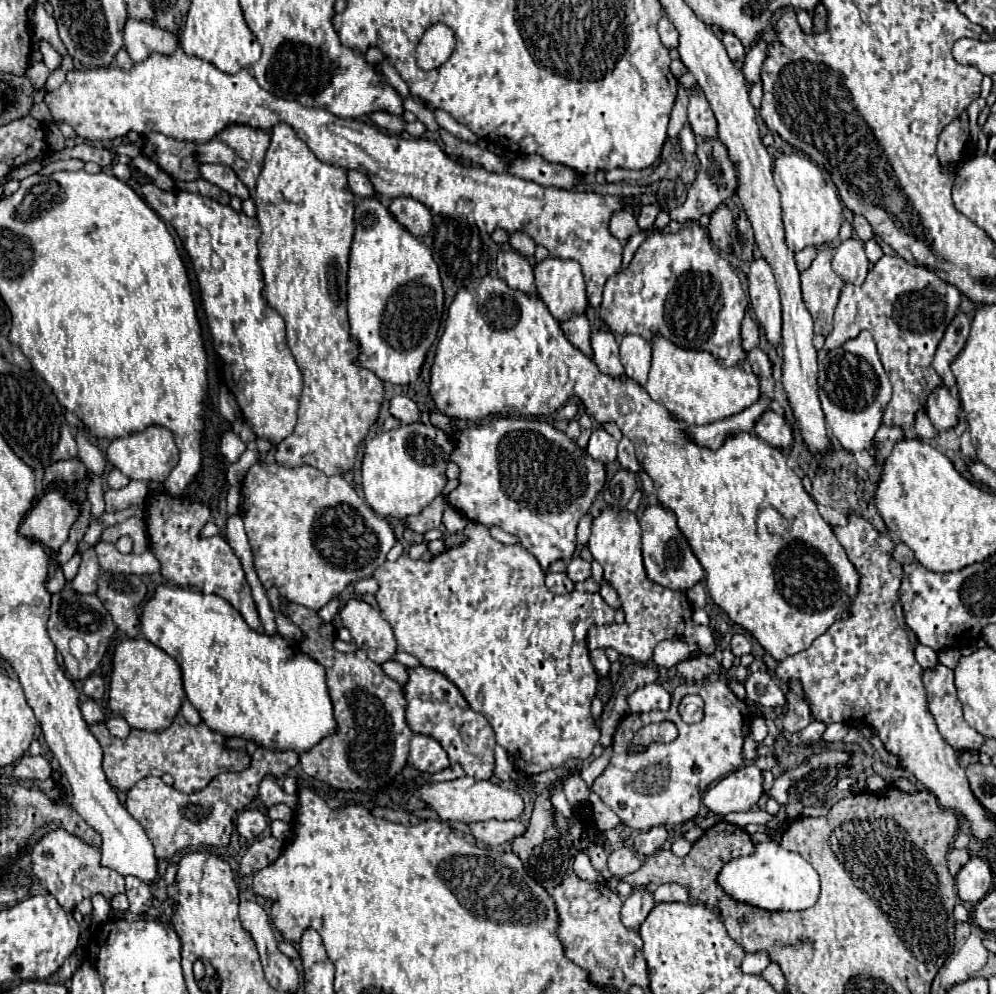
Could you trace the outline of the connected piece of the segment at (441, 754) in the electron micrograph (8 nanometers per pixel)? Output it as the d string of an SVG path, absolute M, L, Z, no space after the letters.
M414 735L412 743L410 743L410 763L418 769L418 771L428 771L428 773L436 773L442 771L450 765L446 751L442 749L442 745L428 737L428 735Z

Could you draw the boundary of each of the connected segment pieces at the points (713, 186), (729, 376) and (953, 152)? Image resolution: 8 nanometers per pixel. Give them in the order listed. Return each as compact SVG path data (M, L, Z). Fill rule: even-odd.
M704 137L698 147L696 147L696 157L698 157L698 173L696 179L692 183L692 187L688 189L688 197L684 201L684 205L670 209L670 217L678 223L686 223L686 221L698 221L702 215L712 215L718 207L726 205L728 199L732 199L732 195L738 191L740 183L738 183L738 173L736 173L736 163L730 159L728 149L724 147L724 143L716 137Z
M654 335L652 339L652 367L644 389L686 427L726 419L760 399L760 387L754 373L748 373L738 365L722 367L708 351L682 349L662 335Z
M956 117L950 125L946 125L938 137L938 157L942 163L960 161L966 155L966 139L968 127L966 123Z

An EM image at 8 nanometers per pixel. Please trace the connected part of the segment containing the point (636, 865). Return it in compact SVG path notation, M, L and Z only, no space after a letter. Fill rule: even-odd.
M616 849L610 857L608 857L608 869L612 873L614 879L622 879L624 875L630 875L634 871L638 871L642 865L642 861L634 855L632 849Z

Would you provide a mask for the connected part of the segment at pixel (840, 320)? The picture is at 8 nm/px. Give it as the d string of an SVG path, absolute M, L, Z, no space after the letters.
M884 255L874 263L866 281L856 287L846 283L834 313L834 329L826 337L826 349L838 349L846 341L858 337L860 331L870 331L886 373L890 375L894 393L884 411L886 427L908 431L914 427L916 413L926 411L926 401L932 391L942 387L942 379L932 369L936 347L960 305L960 293L954 285L942 281L934 271L922 265L908 265L902 257Z

